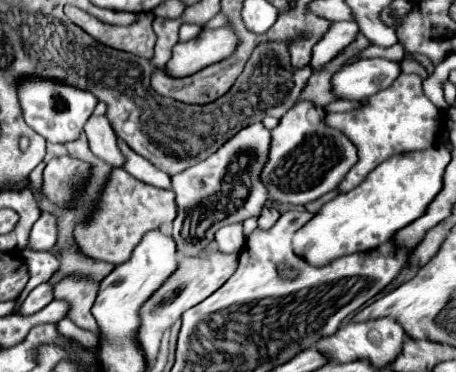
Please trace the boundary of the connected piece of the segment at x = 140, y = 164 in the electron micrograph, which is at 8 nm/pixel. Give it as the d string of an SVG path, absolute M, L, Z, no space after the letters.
M118 139L118 145L120 145L120 149L122 149L124 157L126 157L124 169L126 169L132 177L140 179L142 183L156 185L158 189L170 189L170 177L168 177L164 171L160 171L158 167L154 167L154 165L152 165L150 161L146 161L144 157L136 155L132 149L126 147L124 141Z

